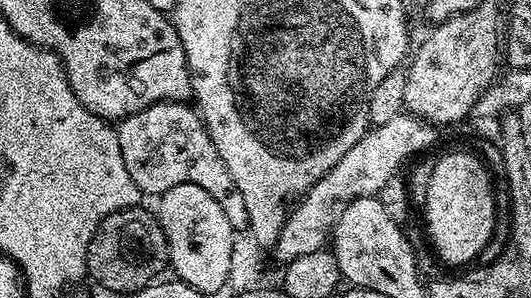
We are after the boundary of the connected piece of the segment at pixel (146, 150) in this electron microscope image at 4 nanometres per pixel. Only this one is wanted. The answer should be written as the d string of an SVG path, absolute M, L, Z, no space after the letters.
M166 100L162 104L153 104L117 121L116 131L120 154L124 154L124 166L128 166L128 174L132 174L132 182L136 182L143 197L161 196L172 181L200 186L200 190L208 190L208 194L220 202L220 210L228 214L228 222L235 233L242 234L249 229L244 197L236 190L236 182L232 182L232 174L228 174L228 166L224 166L224 158L220 158L205 122L189 103Z

